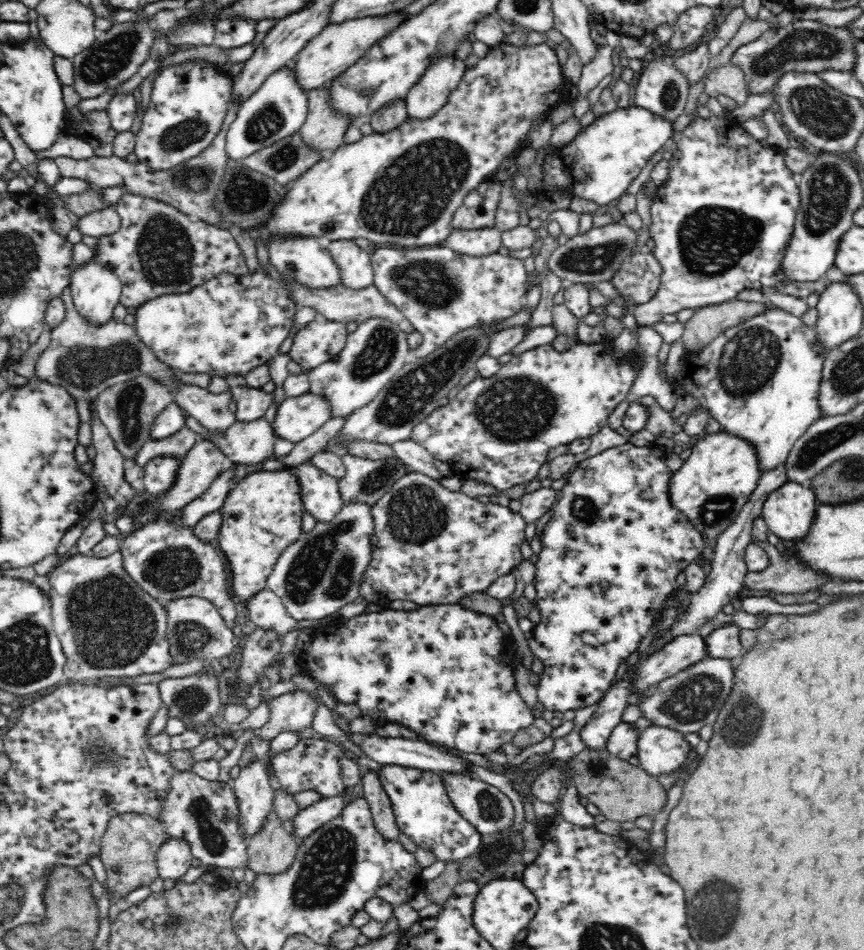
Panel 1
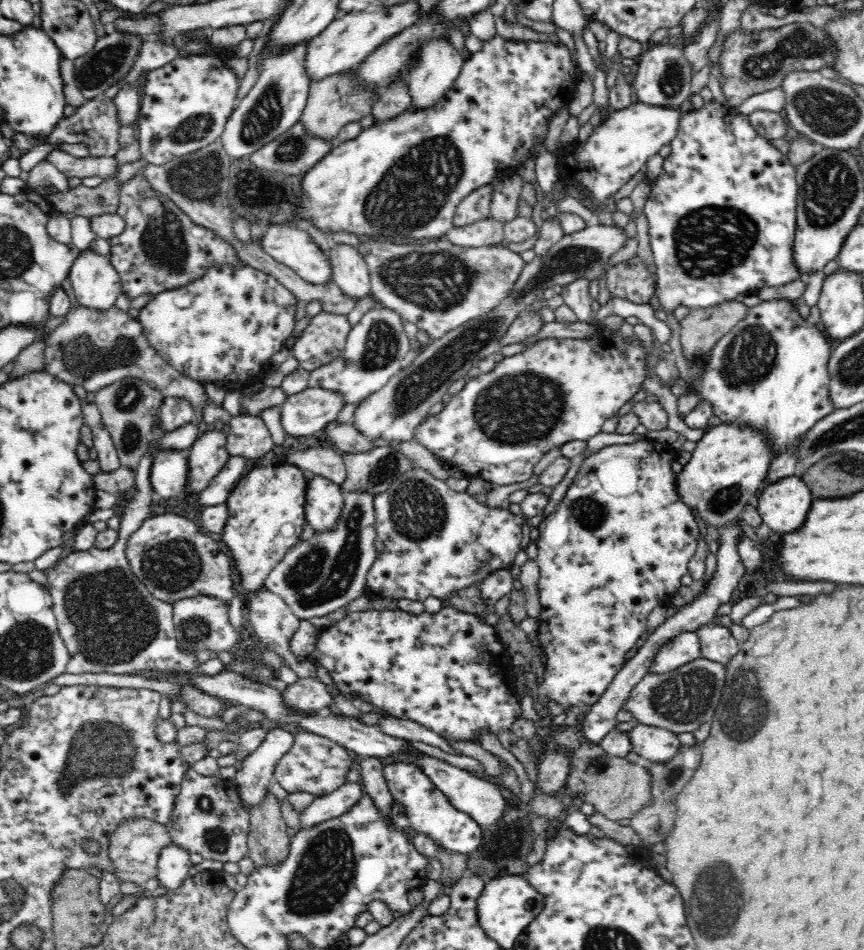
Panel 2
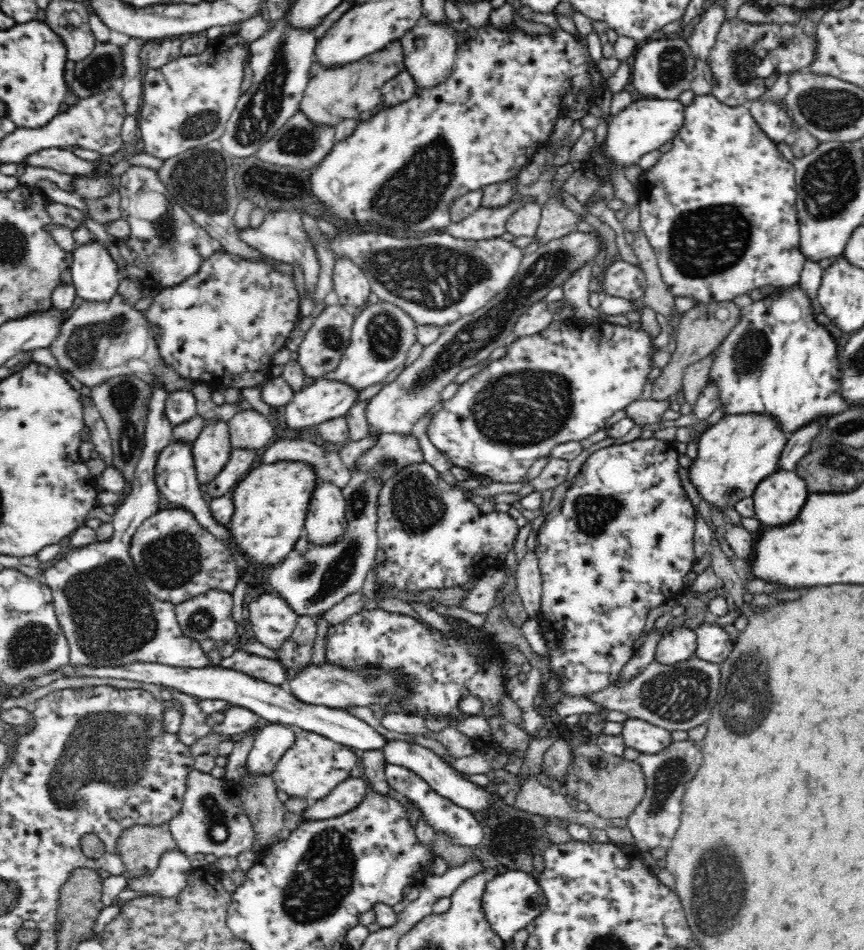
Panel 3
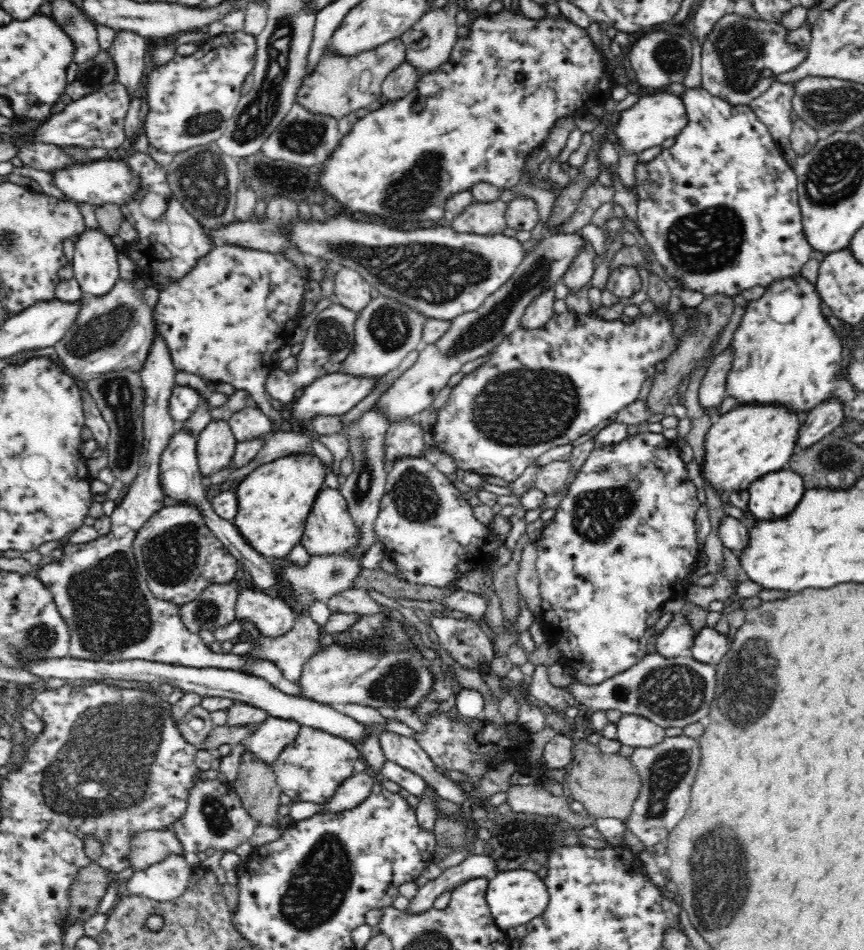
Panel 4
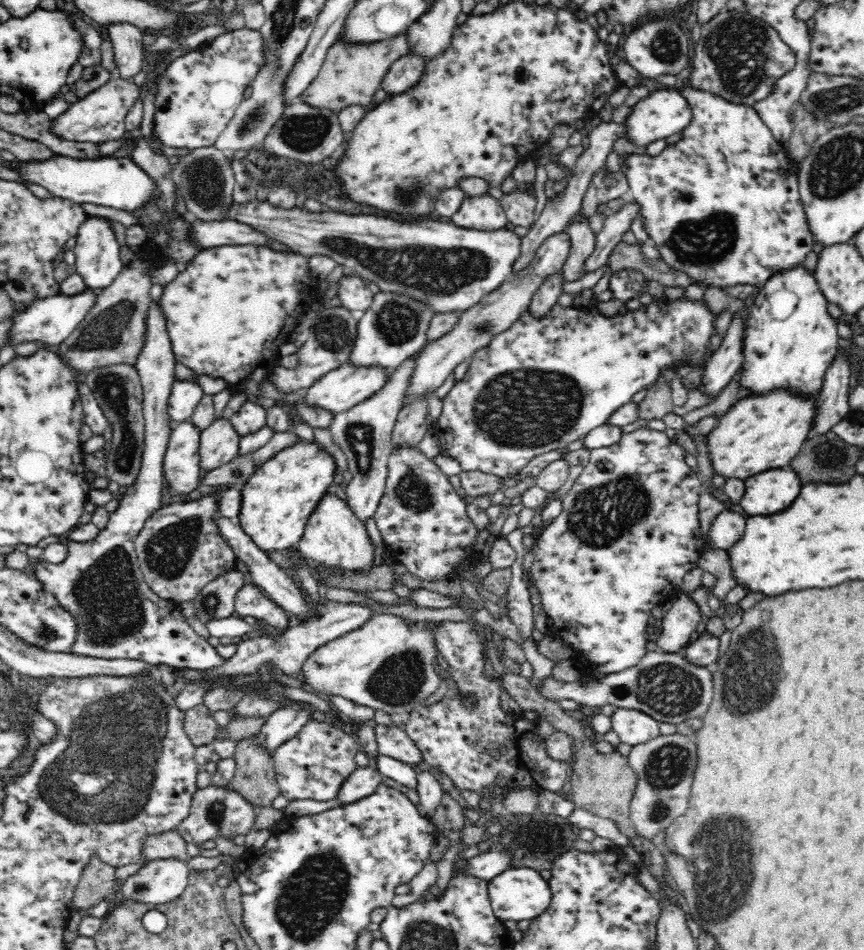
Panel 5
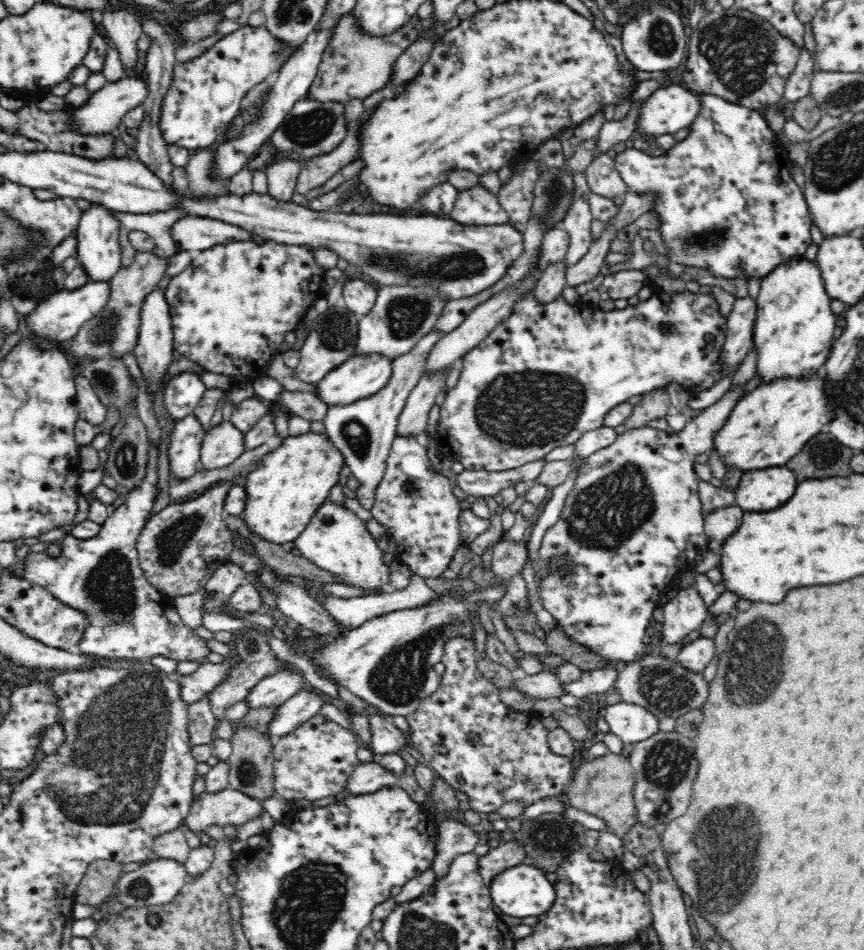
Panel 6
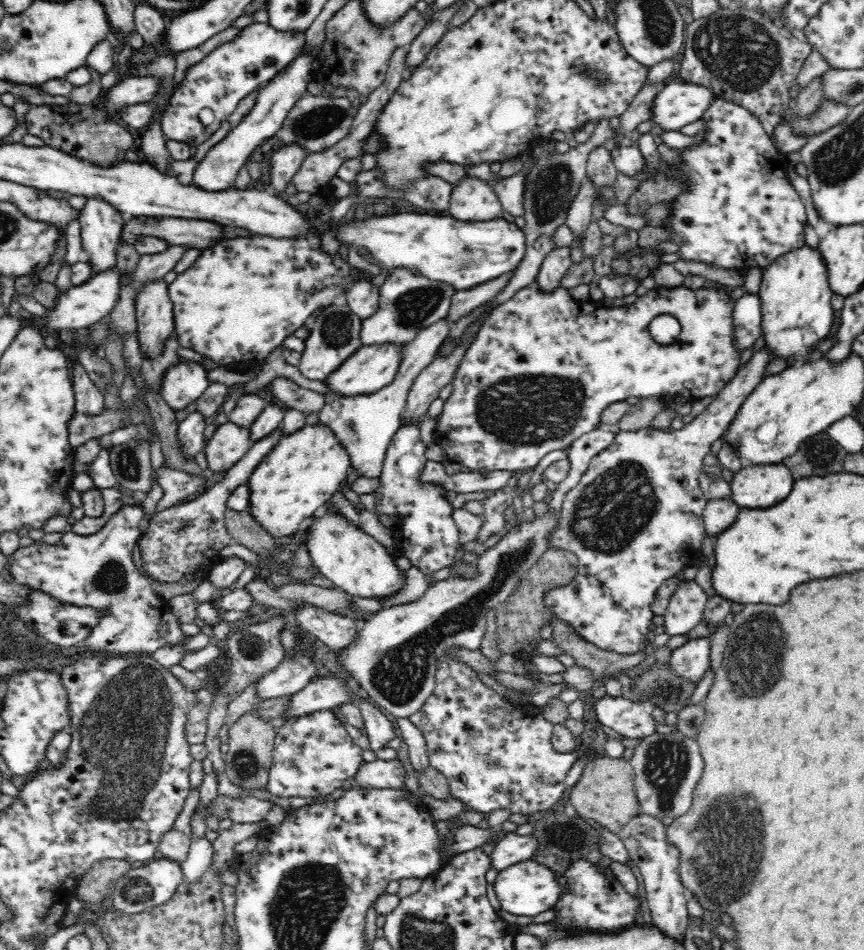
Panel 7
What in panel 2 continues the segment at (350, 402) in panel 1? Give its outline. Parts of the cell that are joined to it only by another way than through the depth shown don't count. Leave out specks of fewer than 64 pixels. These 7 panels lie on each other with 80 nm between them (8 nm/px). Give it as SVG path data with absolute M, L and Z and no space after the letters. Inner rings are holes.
M370 309L350 329L344 350L338 359L309 372L308 387L324 388L342 396L345 405L358 406L364 399L380 390L402 370L402 362L411 352L410 338L403 329L403 318L392 309Z

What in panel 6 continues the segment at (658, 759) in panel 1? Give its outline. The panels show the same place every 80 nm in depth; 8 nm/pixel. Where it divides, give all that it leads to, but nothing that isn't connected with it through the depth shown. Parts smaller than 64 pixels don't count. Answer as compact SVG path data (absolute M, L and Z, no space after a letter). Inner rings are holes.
M618 702L613 706L604 707L601 712L610 727L610 731L625 744L633 744L659 731L659 722L646 708Z

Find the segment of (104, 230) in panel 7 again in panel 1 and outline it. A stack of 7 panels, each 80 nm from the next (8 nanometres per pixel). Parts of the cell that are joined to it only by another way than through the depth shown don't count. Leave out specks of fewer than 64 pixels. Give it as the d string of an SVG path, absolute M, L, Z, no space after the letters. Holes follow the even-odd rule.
M90 260L71 274L71 297L80 317L90 325L105 325L119 303L121 281L108 270Z

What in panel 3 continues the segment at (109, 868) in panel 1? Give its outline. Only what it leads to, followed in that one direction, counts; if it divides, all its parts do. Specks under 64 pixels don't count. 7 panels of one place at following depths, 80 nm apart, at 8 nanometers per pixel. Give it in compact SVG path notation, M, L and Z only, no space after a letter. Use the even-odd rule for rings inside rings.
M135 825L126 828L120 838L116 840L116 853L120 855L122 863L124 863L124 874L128 872L130 876L127 880L137 882L142 877L151 875L157 869L160 856L168 850L176 850L176 841L167 830L166 826L147 826Z

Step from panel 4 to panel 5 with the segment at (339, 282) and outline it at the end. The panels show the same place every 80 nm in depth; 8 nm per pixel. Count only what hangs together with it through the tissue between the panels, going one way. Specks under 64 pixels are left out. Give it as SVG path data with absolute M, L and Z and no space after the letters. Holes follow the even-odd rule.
M344 274L338 282L337 296L340 300L340 306L348 310L362 310L362 312L364 312L370 308L374 294L372 294L372 290L368 288L368 283L360 276Z

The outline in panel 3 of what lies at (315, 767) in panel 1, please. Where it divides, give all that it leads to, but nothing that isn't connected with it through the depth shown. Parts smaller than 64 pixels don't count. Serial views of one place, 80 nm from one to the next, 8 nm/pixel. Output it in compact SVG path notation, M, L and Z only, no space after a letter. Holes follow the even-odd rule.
M295 730L295 744L282 756L273 770L275 785L289 796L302 796L309 802L320 800L350 777L350 770L359 764L353 750L320 734Z

